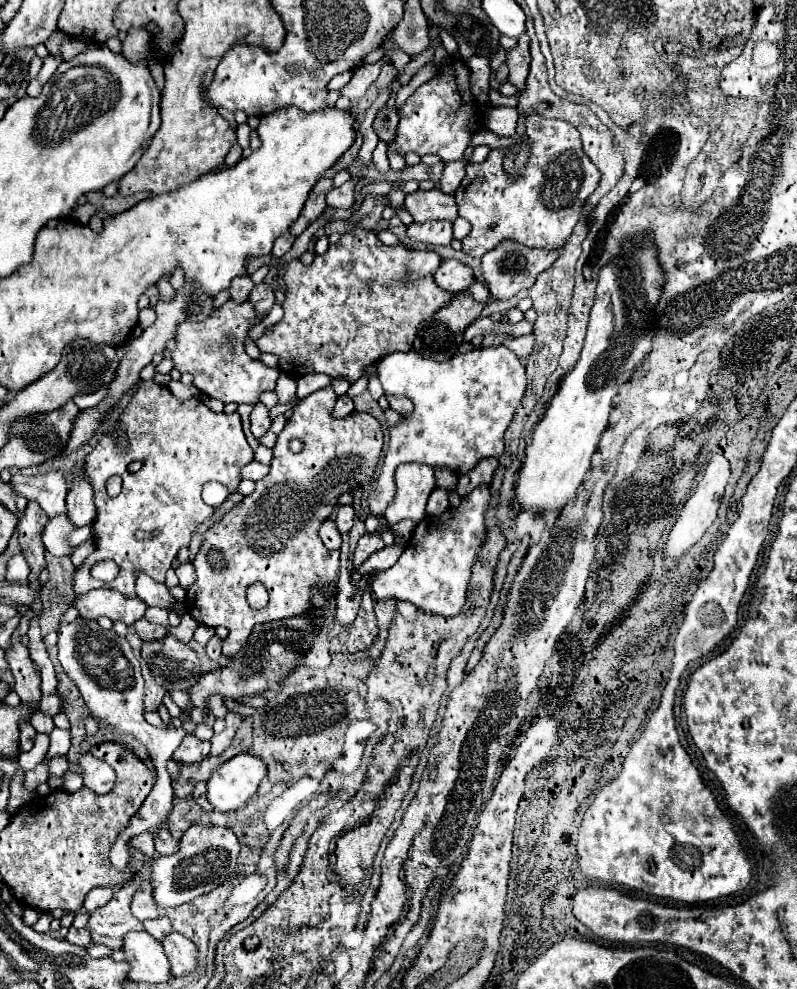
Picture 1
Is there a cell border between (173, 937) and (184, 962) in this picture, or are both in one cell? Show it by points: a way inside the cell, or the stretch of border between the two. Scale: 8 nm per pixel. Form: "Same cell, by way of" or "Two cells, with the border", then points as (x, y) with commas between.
Same cell, by way of (181, 945)

